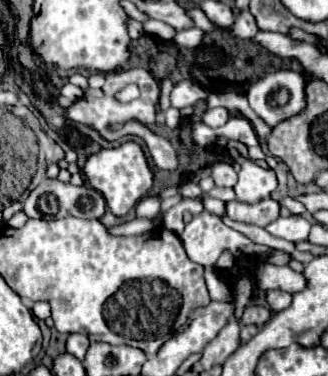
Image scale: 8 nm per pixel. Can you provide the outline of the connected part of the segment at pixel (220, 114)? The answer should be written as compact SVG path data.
M215 107L215 109L209 109L209 111L205 111L205 115L203 115L203 123L205 125L209 125L209 127L221 127L221 125L225 125L225 121L229 119L229 111L225 109L225 107Z

